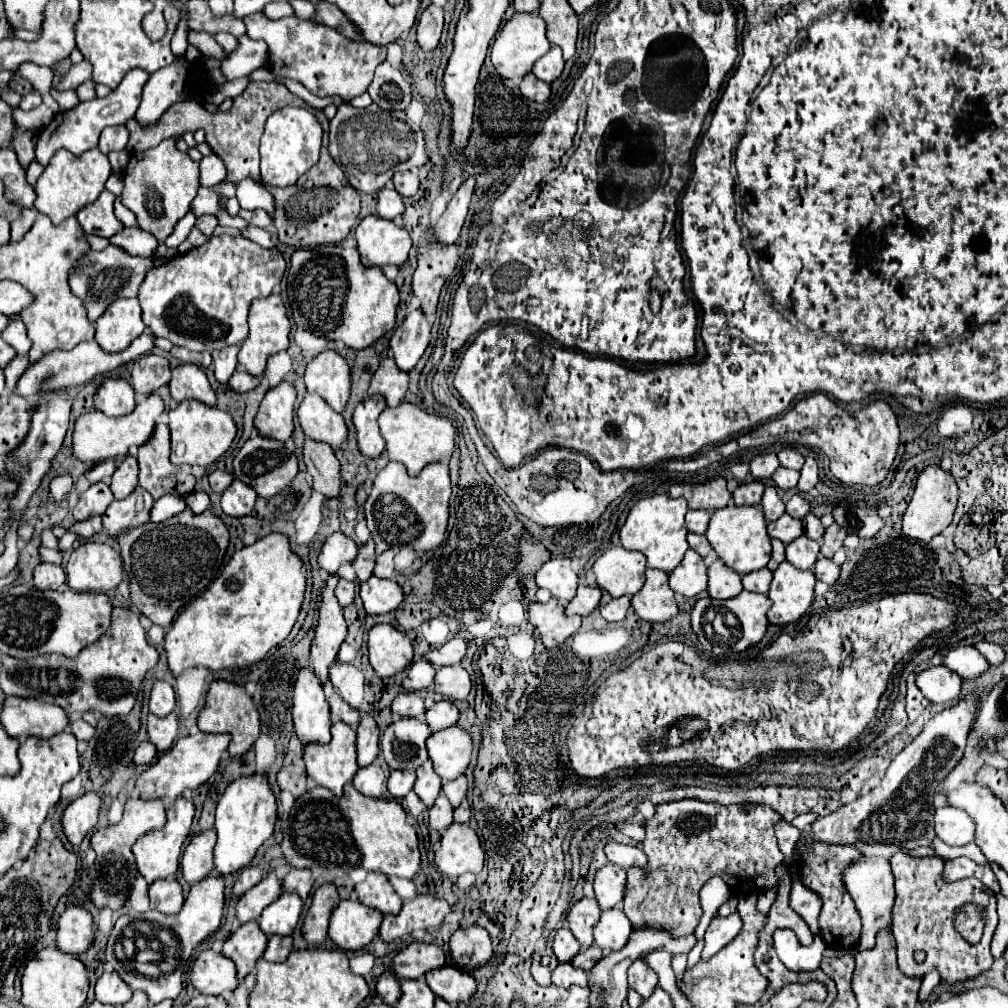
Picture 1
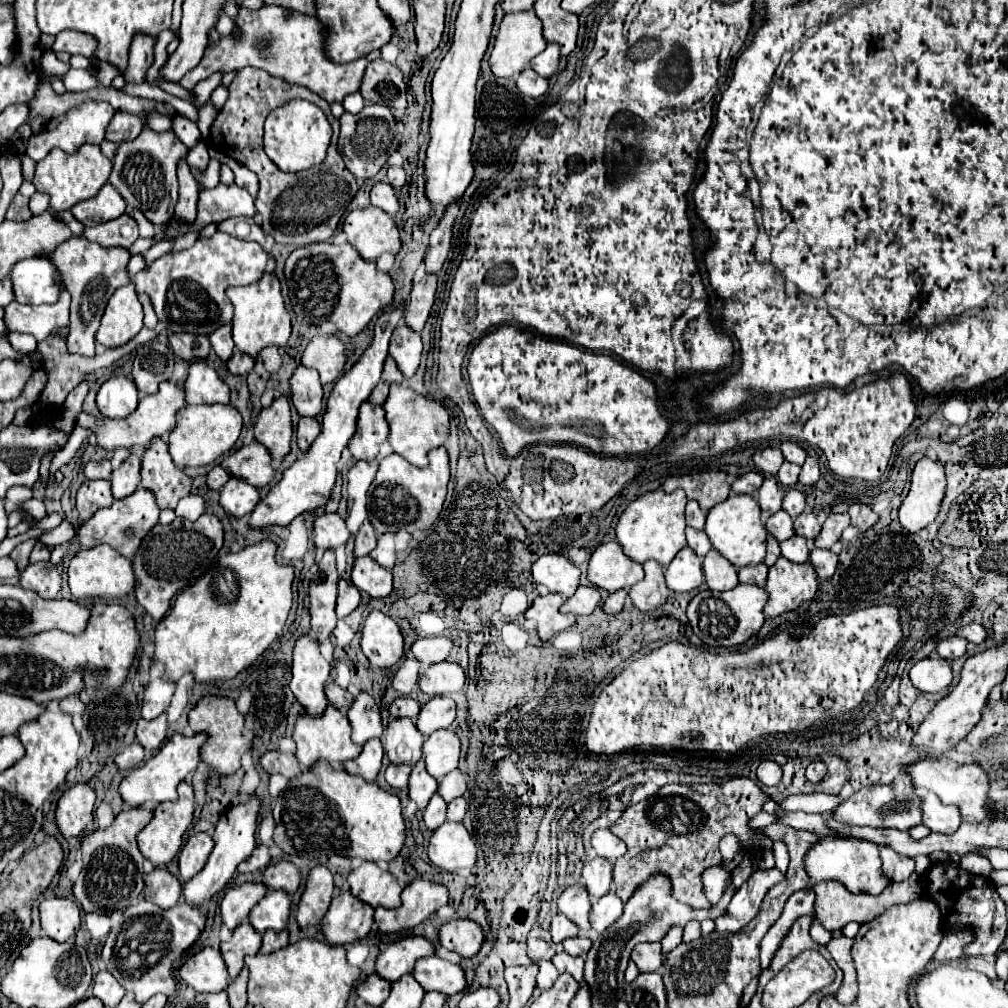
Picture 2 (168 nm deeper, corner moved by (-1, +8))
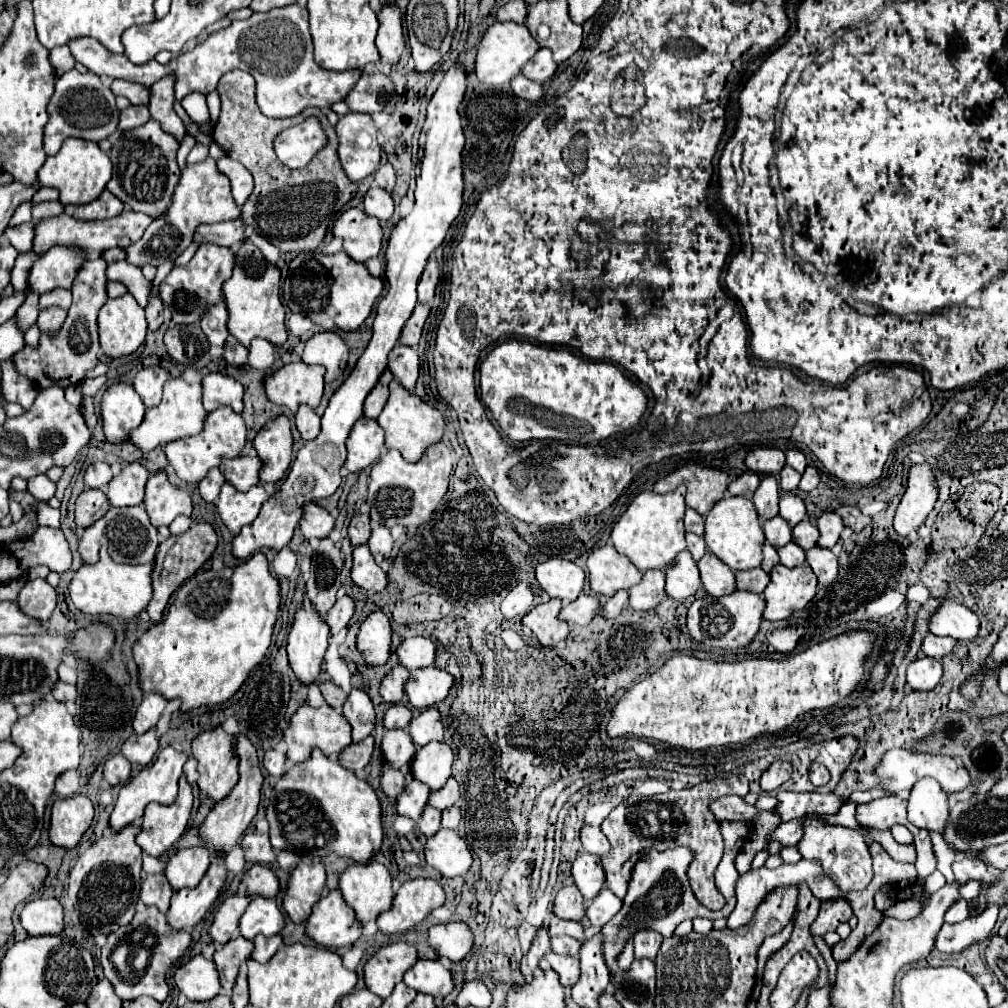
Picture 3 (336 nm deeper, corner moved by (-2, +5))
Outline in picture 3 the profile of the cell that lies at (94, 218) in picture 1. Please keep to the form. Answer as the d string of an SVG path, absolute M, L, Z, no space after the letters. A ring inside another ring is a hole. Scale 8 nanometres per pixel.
M106 189L94 203L88 203L86 207L64 207L64 213L82 221L96 221L96 219L116 217L118 213L122 213L122 209L124 203L118 197L110 195L110 191Z

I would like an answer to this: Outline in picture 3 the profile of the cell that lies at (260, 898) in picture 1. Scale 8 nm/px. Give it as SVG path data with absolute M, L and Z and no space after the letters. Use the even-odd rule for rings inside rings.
M232 895L218 907L214 921L208 929L208 935L216 945L224 945L226 941L230 941L232 937L238 935L238 921L240 921L242 913L246 911L248 903L250 903L250 897Z

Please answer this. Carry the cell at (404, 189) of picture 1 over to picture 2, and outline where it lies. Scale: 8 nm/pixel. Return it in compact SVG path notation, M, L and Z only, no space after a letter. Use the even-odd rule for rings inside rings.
M389 166L389 170L387 170L387 180L389 180L389 184L391 184L395 190L401 190L401 188L407 184L405 168L401 168L401 166Z

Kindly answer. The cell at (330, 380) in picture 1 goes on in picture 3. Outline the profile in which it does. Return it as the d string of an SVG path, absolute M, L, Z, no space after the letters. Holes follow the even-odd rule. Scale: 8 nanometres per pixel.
M336 331L316 333L306 341L302 361L308 365L326 367L326 383L332 383L346 369L348 345Z

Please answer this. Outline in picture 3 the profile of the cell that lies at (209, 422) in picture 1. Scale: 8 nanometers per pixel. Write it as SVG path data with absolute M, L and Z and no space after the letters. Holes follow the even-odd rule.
M218 407L212 411L206 419L206 427L198 435L182 437L178 441L170 441L166 445L166 457L170 467L176 471L176 475L186 481L186 483L198 483L200 479L206 477L208 469L220 467L224 457L236 457L244 449L246 441L246 425L244 419L232 411L232 407Z

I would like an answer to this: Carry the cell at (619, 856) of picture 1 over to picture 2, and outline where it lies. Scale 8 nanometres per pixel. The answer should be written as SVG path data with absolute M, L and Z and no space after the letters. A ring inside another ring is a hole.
M595 830L591 844L593 844L597 856L607 858L611 862L615 862L619 856L623 856L627 852L625 842L619 836L615 836L611 830Z

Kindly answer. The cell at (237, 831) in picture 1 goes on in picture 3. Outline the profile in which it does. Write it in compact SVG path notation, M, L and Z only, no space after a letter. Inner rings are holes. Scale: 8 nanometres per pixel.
M216 857L214 863L210 865L208 873L204 875L204 879L196 887L174 891L172 901L170 901L170 909L166 913L170 927L176 931L192 929L208 913L208 909L212 907L212 903L220 895L222 885L224 885L224 877L226 877L224 859Z

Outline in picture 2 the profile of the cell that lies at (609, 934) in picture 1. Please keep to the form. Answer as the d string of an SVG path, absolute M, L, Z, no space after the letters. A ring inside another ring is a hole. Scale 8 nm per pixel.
M615 892L605 894L597 902L593 902L593 910L589 916L591 928L595 928L597 932L603 932L611 924L615 924L617 918L621 918L621 912L623 912L623 902L615 896Z

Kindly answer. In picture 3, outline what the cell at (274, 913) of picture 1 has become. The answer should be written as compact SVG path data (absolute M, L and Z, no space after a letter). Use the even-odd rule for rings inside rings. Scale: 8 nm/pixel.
M254 897L240 917L240 935L244 939L254 939L258 933L262 935L276 935L284 927L284 913L278 909L274 899Z

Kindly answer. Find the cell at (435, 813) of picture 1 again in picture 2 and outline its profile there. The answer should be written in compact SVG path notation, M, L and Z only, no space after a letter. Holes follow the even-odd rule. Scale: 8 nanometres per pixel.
M435 794L423 812L423 820L425 820L427 828L429 830L439 828L445 822L445 812L447 812L447 802L439 794Z

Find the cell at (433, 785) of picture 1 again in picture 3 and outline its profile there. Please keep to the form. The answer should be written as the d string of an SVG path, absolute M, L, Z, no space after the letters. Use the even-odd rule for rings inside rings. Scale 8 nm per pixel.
M412 781L406 785L406 789L396 799L396 813L418 821L428 797L430 797L430 789L422 785L420 781Z

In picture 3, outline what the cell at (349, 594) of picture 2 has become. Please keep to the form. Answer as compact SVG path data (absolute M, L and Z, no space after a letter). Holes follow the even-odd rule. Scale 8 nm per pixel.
M340 589L334 607L326 615L326 623L330 627L330 635L336 635L342 627L346 627L350 617L352 617L352 613L354 613L354 601L352 601L352 597L348 597L348 593L344 589Z

